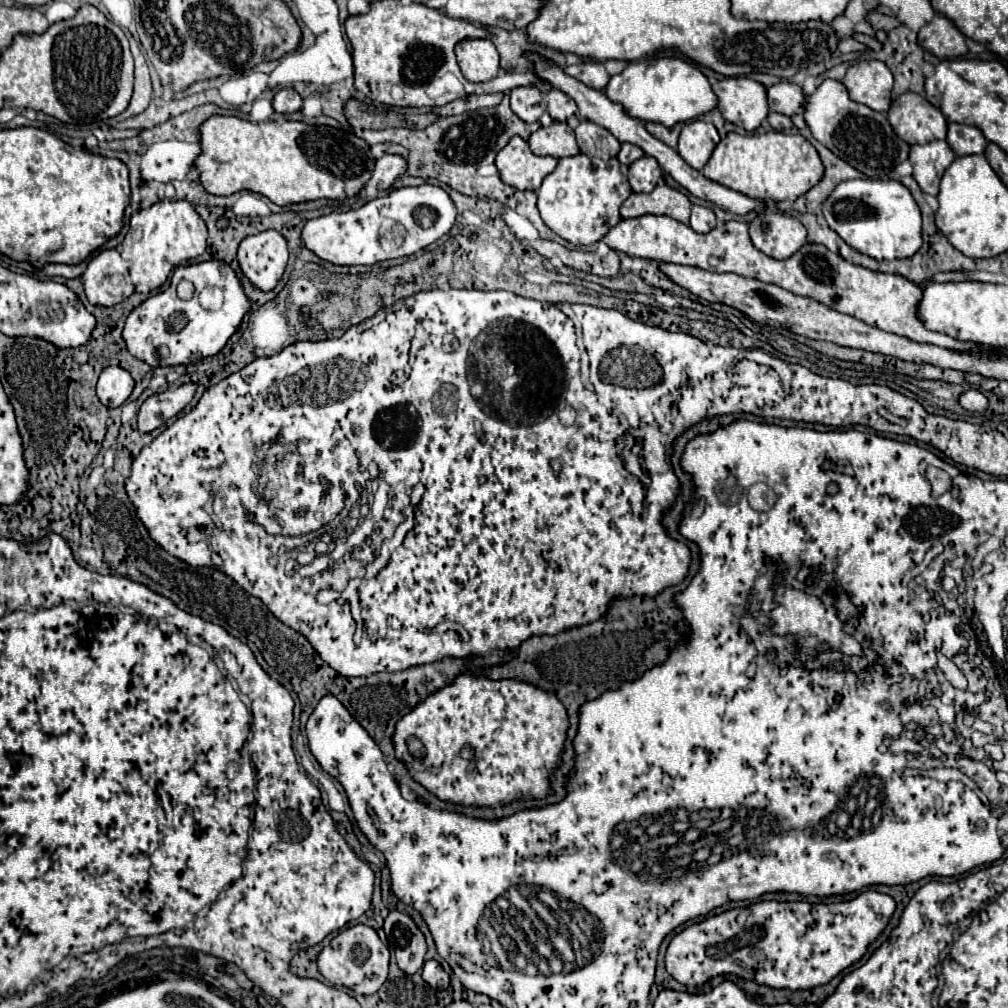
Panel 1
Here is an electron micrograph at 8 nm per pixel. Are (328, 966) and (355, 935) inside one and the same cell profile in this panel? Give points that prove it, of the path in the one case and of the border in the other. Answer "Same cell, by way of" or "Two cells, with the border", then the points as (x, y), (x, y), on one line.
Same cell, by way of (345, 943)

